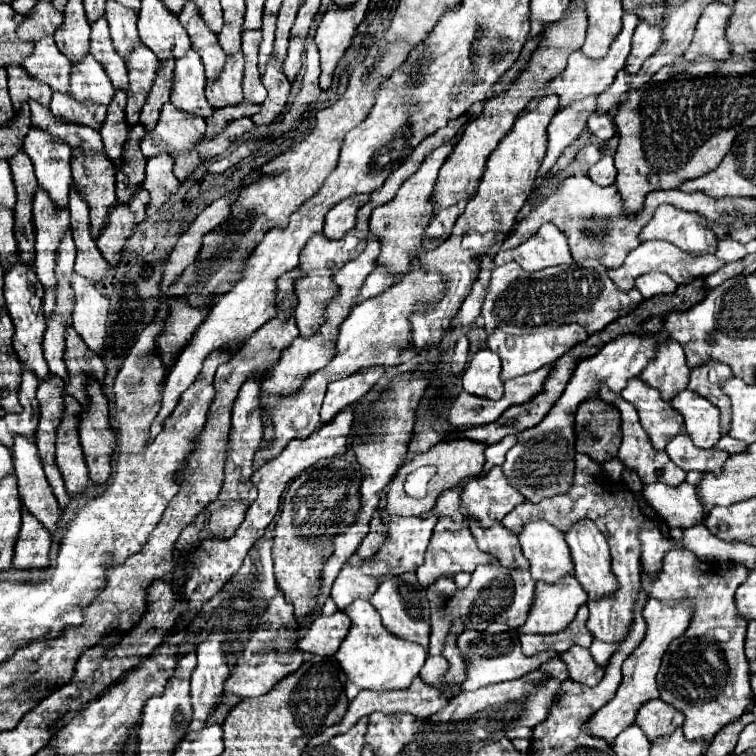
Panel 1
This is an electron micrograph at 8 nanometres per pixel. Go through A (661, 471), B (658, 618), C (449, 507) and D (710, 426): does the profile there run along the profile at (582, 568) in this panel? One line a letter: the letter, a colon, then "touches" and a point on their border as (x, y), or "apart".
A: apart
B: apart
C: apart
D: apart

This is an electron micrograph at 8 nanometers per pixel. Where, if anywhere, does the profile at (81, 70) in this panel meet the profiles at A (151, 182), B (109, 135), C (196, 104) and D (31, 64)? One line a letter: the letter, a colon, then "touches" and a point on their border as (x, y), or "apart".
A: apart
B: touches (110, 96)
C: apart
D: touches (69, 77)

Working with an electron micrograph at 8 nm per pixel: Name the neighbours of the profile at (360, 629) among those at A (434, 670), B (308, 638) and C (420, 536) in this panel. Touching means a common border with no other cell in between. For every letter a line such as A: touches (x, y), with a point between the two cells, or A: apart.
A: touches (422, 666)
B: touches (347, 631)
C: touches (354, 600)

